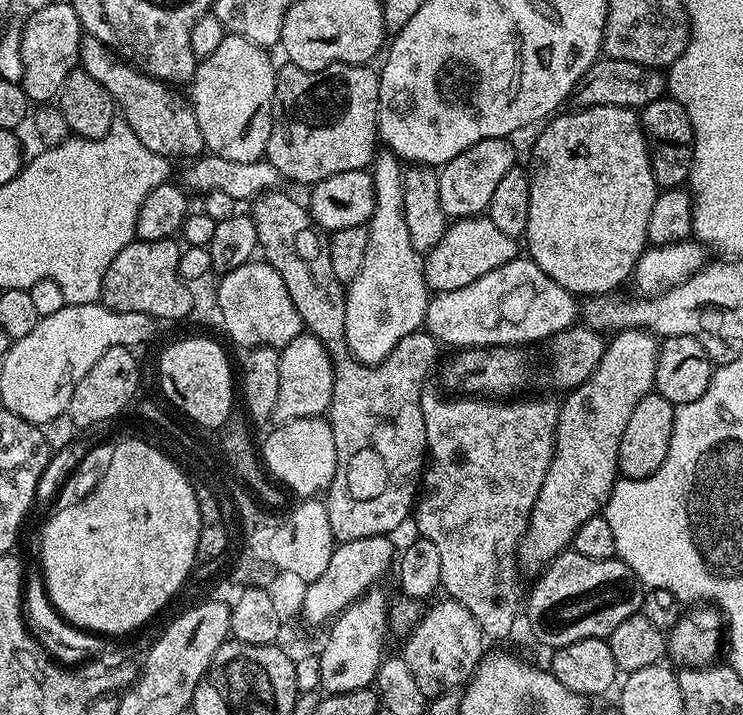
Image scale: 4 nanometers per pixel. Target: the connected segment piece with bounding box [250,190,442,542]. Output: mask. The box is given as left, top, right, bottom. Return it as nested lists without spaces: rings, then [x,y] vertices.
[[[275,190],[265,192],[264,195],[259,195],[255,199],[251,201],[250,206],[250,215],[252,217],[252,221],[254,222],[254,226],[256,227],[256,243],[258,245],[259,251],[262,253],[263,259],[270,266],[274,266],[274,270],[278,270],[278,274],[282,274],[282,282],[286,282],[286,290],[290,290],[290,302],[294,302],[294,310],[298,310],[298,314],[302,318],[302,322],[304,323],[305,329],[314,337],[318,338],[324,344],[324,348],[326,351],[332,355],[332,369],[334,370],[334,394],[332,395],[332,405],[328,408],[326,413],[326,419],[329,424],[332,425],[332,433],[334,434],[334,446],[336,447],[336,473],[334,474],[334,478],[332,479],[331,484],[328,485],[326,489],[326,503],[328,505],[328,513],[330,514],[330,528],[332,533],[334,534],[334,538],[337,542],[343,542],[346,540],[353,540],[354,538],[370,538],[371,536],[387,536],[389,534],[395,533],[395,528],[399,526],[400,523],[403,522],[404,519],[409,519],[410,513],[413,511],[414,505],[418,499],[418,489],[420,486],[420,482],[422,479],[422,473],[426,467],[426,457],[428,455],[428,443],[426,442],[426,422],[422,422],[422,406],[420,405],[420,394],[425,391],[426,384],[424,384],[424,379],[428,376],[428,368],[432,368],[436,364],[436,359],[440,356],[440,351],[442,351],[442,345],[440,341],[435,340],[433,336],[429,334],[426,330],[421,330],[418,332],[411,332],[410,334],[406,334],[406,338],[402,338],[402,342],[398,342],[398,346],[394,350],[390,350],[390,354],[381,364],[364,364],[360,360],[355,360],[352,356],[352,351],[348,349],[348,343],[346,342],[346,338],[344,335],[346,334],[346,310],[344,309],[344,293],[346,291],[345,285],[341,284],[338,278],[334,278],[334,269],[330,263],[330,246],[328,245],[328,236],[326,235],[324,229],[319,228],[316,223],[312,220],[312,213],[308,211],[307,207],[303,203],[300,204],[295,200],[292,196],[287,196],[286,193],[282,192],[283,190]]]

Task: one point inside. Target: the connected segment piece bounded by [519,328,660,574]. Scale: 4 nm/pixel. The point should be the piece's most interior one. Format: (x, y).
(593, 417)

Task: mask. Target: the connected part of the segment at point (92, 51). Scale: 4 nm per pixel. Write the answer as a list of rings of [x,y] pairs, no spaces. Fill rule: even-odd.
[[[85,35],[80,43],[81,69],[94,78],[116,101],[119,115],[125,124],[134,130],[142,146],[159,156],[196,158],[205,151],[204,139],[198,130],[198,122],[192,113],[191,103],[179,96],[173,85],[165,84],[141,72],[139,68],[122,62],[111,48],[98,42],[93,36]]]

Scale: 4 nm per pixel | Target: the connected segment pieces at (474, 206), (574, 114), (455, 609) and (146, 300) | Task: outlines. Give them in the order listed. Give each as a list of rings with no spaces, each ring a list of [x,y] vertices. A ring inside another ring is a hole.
[[[486,138],[482,142],[474,142],[470,150],[462,150],[458,158],[443,165],[438,172],[438,198],[442,202],[442,210],[452,220],[465,220],[467,216],[479,216],[487,213],[490,198],[498,186],[499,180],[504,177],[506,170],[517,167],[516,152],[512,149],[513,141],[508,138]]]
[[[594,106],[567,111],[553,115],[532,144],[530,218],[523,239],[528,240],[527,255],[558,286],[577,297],[591,298],[615,293],[619,284],[629,283],[648,244],[650,210],[654,210],[658,189],[644,129],[633,109]]]
[[[437,599],[437,604],[421,615],[415,628],[407,633],[405,640],[408,641],[402,649],[406,666],[410,666],[410,674],[414,674],[414,682],[418,682],[422,694],[429,698],[467,684],[486,655],[486,637],[478,622],[474,622],[474,614],[470,614],[470,610],[457,600],[443,599]]]
[[[175,239],[133,240],[110,262],[102,278],[99,303],[114,312],[137,312],[160,320],[180,320],[192,312],[192,292],[180,277],[180,248]]]

